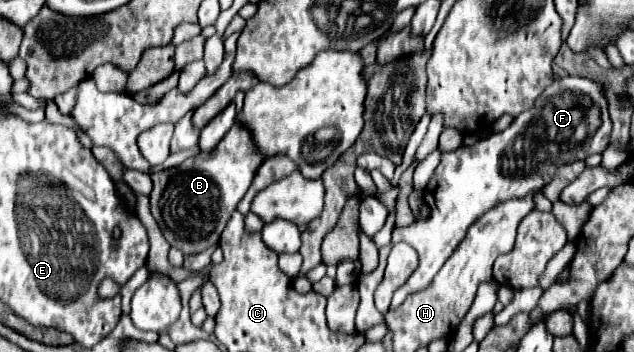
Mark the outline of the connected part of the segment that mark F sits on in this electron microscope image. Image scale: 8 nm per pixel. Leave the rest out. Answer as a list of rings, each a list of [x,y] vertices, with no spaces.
[[[560,77],[538,97],[532,109],[514,117],[508,129],[492,133],[490,137],[476,141],[472,147],[460,145],[454,151],[442,153],[442,161],[424,191],[430,215],[426,219],[416,219],[408,227],[394,227],[392,243],[380,249],[378,267],[372,273],[358,275],[356,287],[360,291],[360,307],[356,315],[356,331],[362,333],[384,323],[384,315],[374,305],[374,291],[384,275],[386,259],[394,243],[404,241],[412,245],[418,253],[420,265],[408,281],[396,289],[390,305],[392,311],[398,309],[408,295],[430,285],[478,217],[494,209],[504,199],[522,199],[532,191],[544,189],[560,165],[586,159],[592,153],[602,153],[610,143],[610,133],[612,121],[602,87],[582,77]]]

